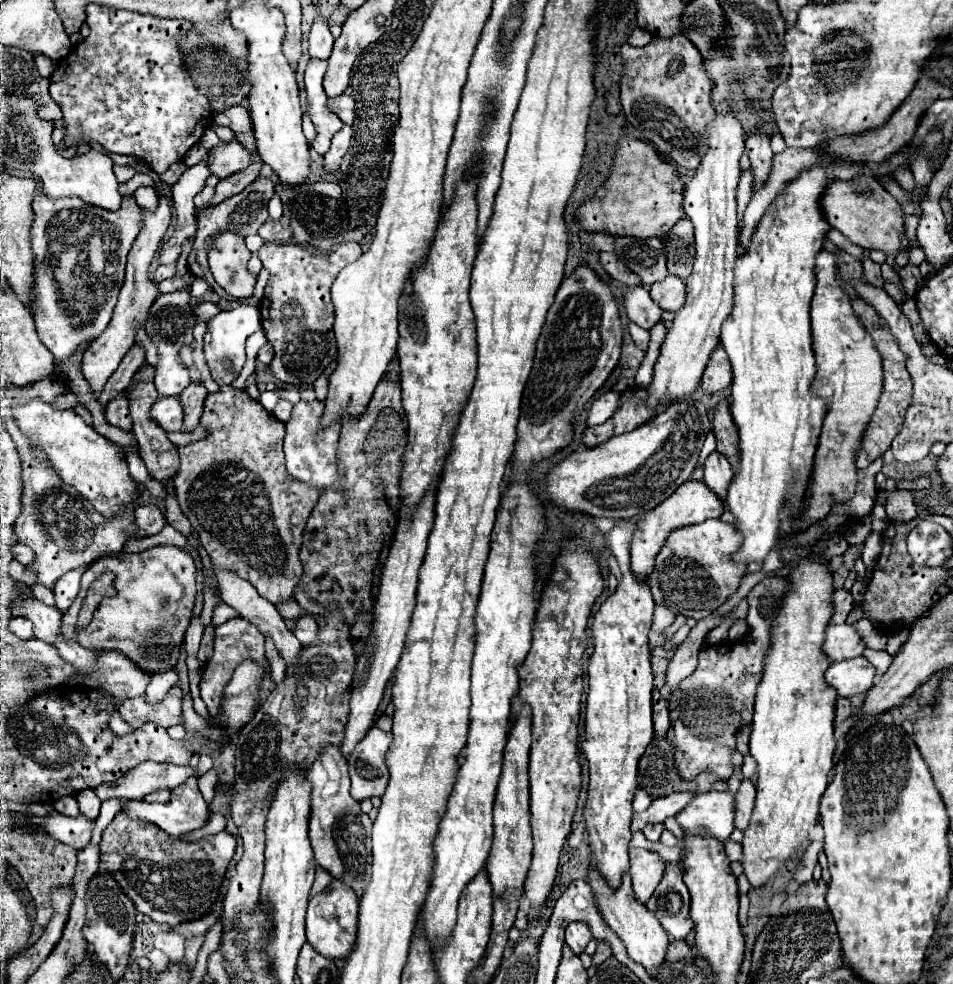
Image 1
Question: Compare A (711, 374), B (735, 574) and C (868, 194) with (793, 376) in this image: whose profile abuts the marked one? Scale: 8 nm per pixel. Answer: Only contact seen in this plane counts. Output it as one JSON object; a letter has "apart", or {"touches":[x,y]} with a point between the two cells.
{"A":{"touches":[728,363]},"B":{"touches":[738,548]},"C":{"touches":[824,191]}}

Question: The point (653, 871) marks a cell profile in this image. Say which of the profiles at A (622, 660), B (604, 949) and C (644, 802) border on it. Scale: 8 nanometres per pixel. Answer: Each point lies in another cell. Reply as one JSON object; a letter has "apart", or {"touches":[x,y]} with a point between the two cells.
{"A":{"touches":[628,860]},"B":"apart","C":"apart"}

